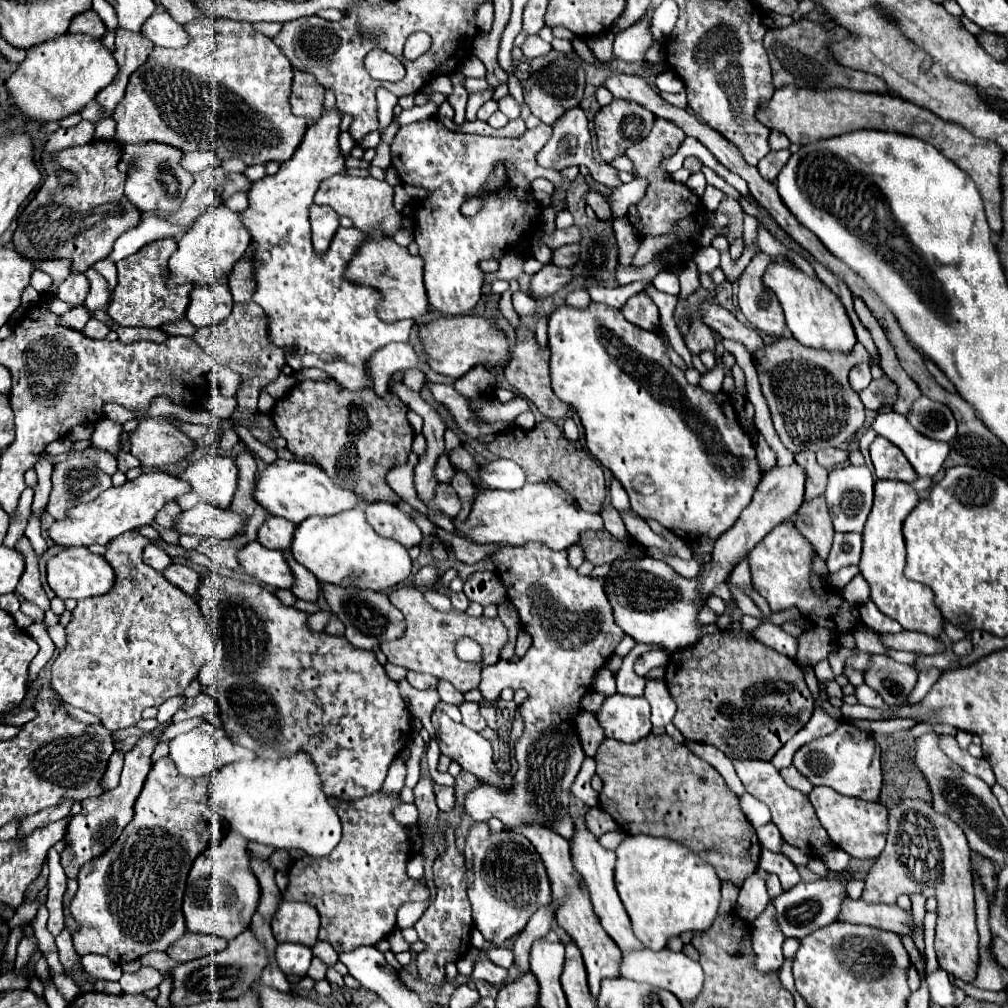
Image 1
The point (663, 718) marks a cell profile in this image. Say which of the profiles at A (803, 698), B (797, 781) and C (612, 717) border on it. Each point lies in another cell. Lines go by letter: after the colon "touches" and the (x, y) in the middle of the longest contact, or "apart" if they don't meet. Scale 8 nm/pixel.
A: touches (672, 698)
B: apart
C: touches (650, 709)

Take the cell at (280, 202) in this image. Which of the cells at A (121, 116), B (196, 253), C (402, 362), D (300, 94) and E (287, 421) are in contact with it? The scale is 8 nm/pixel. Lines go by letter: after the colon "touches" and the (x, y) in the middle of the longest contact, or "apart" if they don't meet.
A: touches (298, 146)
B: touches (247, 231)
C: touches (373, 354)
D: touches (317, 118)
E: touches (347, 388)

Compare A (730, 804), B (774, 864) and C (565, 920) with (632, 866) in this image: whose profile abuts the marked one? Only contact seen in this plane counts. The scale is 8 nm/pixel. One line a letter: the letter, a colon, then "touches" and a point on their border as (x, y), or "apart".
A: touches (684, 846)
B: apart
C: apart

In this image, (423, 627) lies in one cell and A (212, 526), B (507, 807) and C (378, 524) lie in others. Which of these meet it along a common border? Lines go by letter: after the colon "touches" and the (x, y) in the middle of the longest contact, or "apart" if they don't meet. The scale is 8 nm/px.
A: apart
B: touches (481, 670)
C: apart

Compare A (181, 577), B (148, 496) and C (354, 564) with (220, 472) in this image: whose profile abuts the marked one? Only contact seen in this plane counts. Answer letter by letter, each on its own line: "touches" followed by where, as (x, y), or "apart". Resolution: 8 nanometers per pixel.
A: apart
B: touches (186, 482)
C: apart

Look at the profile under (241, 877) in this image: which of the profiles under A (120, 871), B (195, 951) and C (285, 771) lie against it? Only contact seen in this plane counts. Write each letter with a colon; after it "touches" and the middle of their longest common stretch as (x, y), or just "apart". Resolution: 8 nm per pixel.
A: touches (185, 886)
B: touches (208, 934)
C: touches (242, 836)

